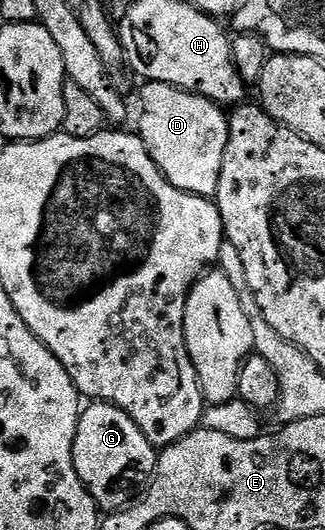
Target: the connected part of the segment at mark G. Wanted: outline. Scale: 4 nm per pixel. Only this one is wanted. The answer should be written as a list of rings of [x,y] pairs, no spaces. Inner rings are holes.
[[[93,400],[82,409],[81,417],[77,420],[73,463],[79,480],[83,480],[83,484],[91,492],[91,496],[102,511],[117,510],[120,506],[127,505],[129,501],[132,503],[133,493],[137,489],[140,491],[152,479],[153,472],[157,469],[158,457],[158,451],[149,443],[147,436],[143,436],[135,420],[131,420],[131,416],[127,416],[127,412],[123,412],[115,404]]]

